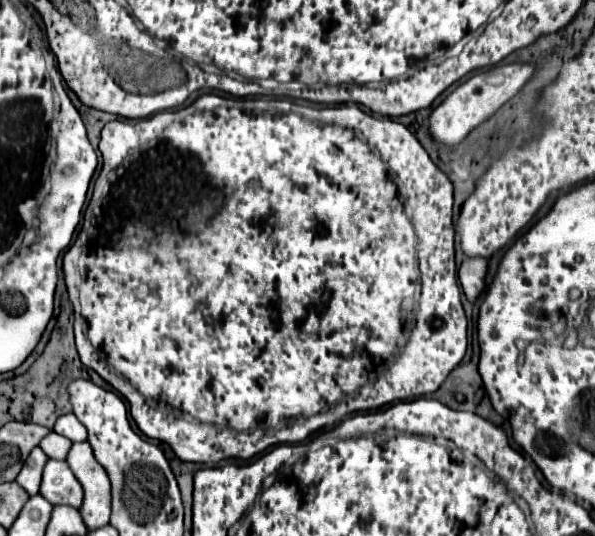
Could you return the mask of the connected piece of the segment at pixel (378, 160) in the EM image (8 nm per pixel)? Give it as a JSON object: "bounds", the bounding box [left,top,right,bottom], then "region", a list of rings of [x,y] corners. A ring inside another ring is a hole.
{"bounds":[63,95,467,463],"region":[[[201,95],[195,103],[191,103],[185,109],[179,111],[165,111],[157,113],[147,119],[139,121],[114,120],[107,123],[100,136],[98,145],[103,158],[103,169],[101,175],[95,181],[93,197],[89,201],[89,207],[85,211],[85,225],[83,233],[80,234],[71,249],[63,257],[63,273],[67,281],[67,291],[69,299],[75,307],[75,341],[77,341],[77,351],[79,349],[79,337],[85,329],[87,321],[87,343],[93,347],[93,353],[79,353],[81,361],[95,369],[109,385],[113,385],[127,401],[129,401],[129,413],[137,427],[151,439],[159,439],[171,445],[175,455],[181,461],[193,461],[193,463],[219,463],[221,459],[229,457],[239,457],[239,459],[249,459],[267,447],[273,447],[277,443],[299,443],[313,431],[339,423],[343,417],[355,411],[367,411],[367,409],[379,409],[389,403],[405,401],[405,399],[415,399],[427,393],[433,393],[439,389],[439,385],[445,381],[445,377],[451,373],[453,367],[459,365],[467,351],[467,319],[465,311],[461,305],[461,293],[457,285],[457,265],[455,265],[455,233],[453,233],[453,217],[451,217],[451,207],[453,207],[453,185],[447,179],[443,171],[437,169],[437,165],[429,159],[427,151],[421,147],[417,137],[401,123],[383,119],[383,117],[373,117],[359,109],[355,103],[345,103],[345,105],[324,106],[307,101],[294,101],[290,99],[237,99],[237,97],[219,97],[219,95]],[[423,287],[423,293],[417,297],[417,289]]]}

